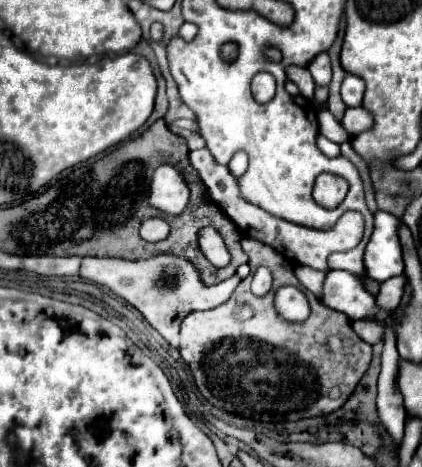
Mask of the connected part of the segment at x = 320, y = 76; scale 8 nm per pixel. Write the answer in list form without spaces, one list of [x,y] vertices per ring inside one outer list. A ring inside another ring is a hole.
[[[326,52],[318,54],[312,64],[308,66],[312,78],[316,80],[316,86],[328,86],[332,80],[332,70],[330,70],[330,58]]]

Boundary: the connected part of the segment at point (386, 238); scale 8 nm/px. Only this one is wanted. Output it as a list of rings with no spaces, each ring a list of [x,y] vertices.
[[[382,210],[374,216],[374,234],[366,246],[364,264],[368,276],[376,282],[384,282],[388,278],[404,274],[402,246],[398,238],[400,220],[392,214],[384,214]]]

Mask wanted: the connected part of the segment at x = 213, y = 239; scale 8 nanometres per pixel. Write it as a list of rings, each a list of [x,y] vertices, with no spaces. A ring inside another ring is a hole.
[[[211,226],[202,228],[200,232],[200,248],[204,252],[204,256],[218,268],[228,266],[230,262],[230,252],[224,246],[224,240],[220,238],[218,231]]]

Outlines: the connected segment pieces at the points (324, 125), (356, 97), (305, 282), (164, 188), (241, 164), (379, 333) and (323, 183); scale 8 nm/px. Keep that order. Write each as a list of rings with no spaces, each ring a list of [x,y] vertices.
[[[324,108],[324,110],[318,112],[318,128],[320,128],[322,136],[326,136],[328,140],[332,140],[336,144],[342,144],[342,142],[350,140],[348,132],[340,126],[340,122],[330,114],[328,108]]]
[[[346,74],[340,94],[347,107],[358,107],[362,104],[362,96],[364,96],[364,82],[352,74]]]
[[[296,266],[294,272],[296,272],[296,278],[302,282],[302,286],[306,290],[310,290],[312,294],[316,294],[318,300],[322,300],[322,284],[324,284],[324,278],[328,272],[326,270],[314,270],[308,266]]]
[[[162,164],[154,172],[148,194],[150,194],[148,196],[150,206],[168,216],[182,214],[190,196],[184,178],[168,164]]]
[[[236,152],[236,154],[234,154],[234,158],[230,160],[228,168],[232,170],[232,174],[242,176],[242,174],[246,172],[246,168],[248,168],[248,156],[246,156],[244,152]]]
[[[368,318],[368,320],[358,320],[358,322],[352,322],[352,330],[368,344],[376,344],[380,340],[384,340],[384,328],[374,322],[370,322],[374,318]]]
[[[330,173],[320,174],[314,184],[314,200],[324,208],[336,208],[346,198],[344,180]]]

